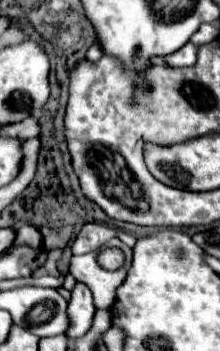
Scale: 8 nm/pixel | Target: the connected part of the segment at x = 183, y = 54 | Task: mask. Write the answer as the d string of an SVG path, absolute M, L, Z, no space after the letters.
M186 42L186 46L182 46L180 50L176 50L174 54L162 56L164 62L168 66L192 66L196 62L196 46L192 42Z

